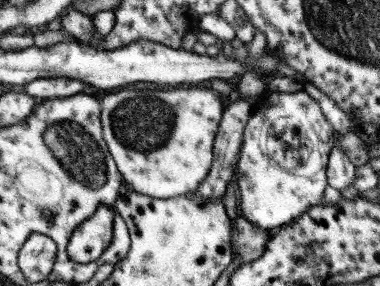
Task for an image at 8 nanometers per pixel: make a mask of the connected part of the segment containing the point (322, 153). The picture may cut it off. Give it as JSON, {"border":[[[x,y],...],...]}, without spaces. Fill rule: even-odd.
{"border":[[[303,89],[292,93],[264,95],[253,110],[243,132],[243,143],[234,176],[240,198],[239,208],[245,220],[268,232],[290,224],[293,219],[321,203],[328,185],[326,169],[329,153],[335,147],[337,134],[333,126],[325,120],[319,103],[312,96]]]}

